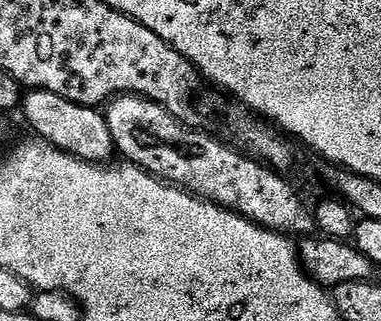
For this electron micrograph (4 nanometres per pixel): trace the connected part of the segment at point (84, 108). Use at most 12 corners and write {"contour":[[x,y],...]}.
{"contour":[[45,89],[23,97],[42,142],[81,161],[108,162],[104,112]]}

